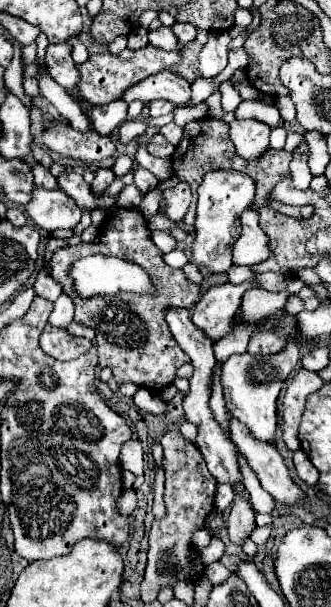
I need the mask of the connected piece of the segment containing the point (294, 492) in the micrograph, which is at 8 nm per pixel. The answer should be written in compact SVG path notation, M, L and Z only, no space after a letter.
M230 416L230 438L238 446L240 454L248 460L250 470L258 476L262 488L282 504L296 504L304 498L304 492L292 482L288 468L278 454L276 446L272 442L256 440L240 422Z

